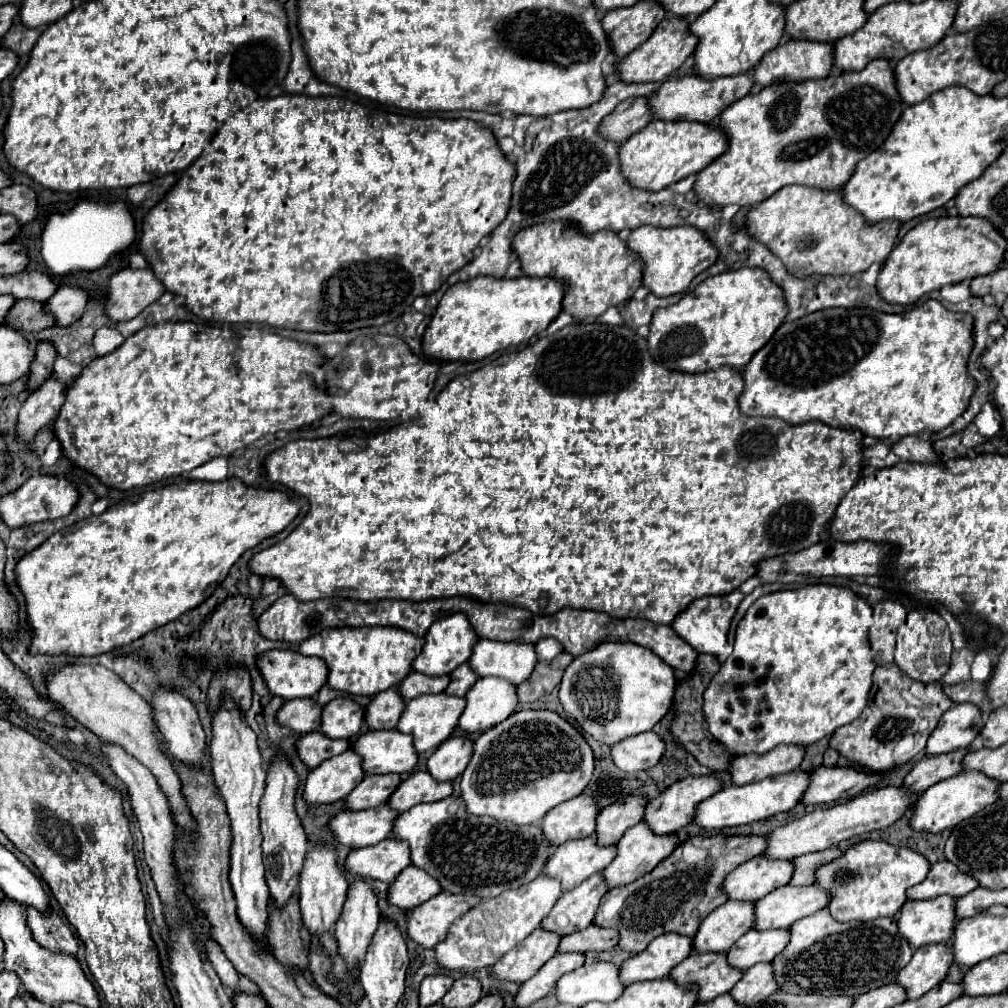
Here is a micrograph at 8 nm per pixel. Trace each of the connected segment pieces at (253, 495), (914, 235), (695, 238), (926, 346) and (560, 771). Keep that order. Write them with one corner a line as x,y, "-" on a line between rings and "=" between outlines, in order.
229,478
229,480
201,481
187,480
179,483
172,483
166,486
158,486
133,496
133,498
125,498
113,506
109,506
103,514
99,516
89,516
87,520
81,520
79,524
73,524
71,528
65,528
63,532
55,532
55,536
47,538
39,548
35,548
35,552
29,552
27,556
23,556
23,560
19,560
15,572
17,572
17,584
23,590
25,598
27,598
27,616
29,616
29,624
33,626
33,644
31,644
31,652
33,654
71,654
71,656
97,656
97,654
105,654
111,652
115,648
127,646
133,640
145,636
147,632
165,626
167,622
177,620
181,614
197,608
201,602
205,602
213,590
227,578
231,566
239,560
239,556
257,546
259,542
263,542
269,536
279,534
295,516
299,514
299,508
293,500
289,500
283,492
279,490
265,490
265,488
253,488
243,484
237,478
=
939,216
939,218
927,218
919,222
915,228
911,228
903,240
893,248
889,258
883,264
883,270
877,280
879,294
891,302
891,304
915,304
923,294
929,294
933,290
941,290
947,284
957,284
963,280
973,280
981,274
991,274
1003,264
1007,240
985,218
979,216
=
641,226
631,232
627,238
627,244
631,250
635,250
643,262
643,284
655,294
655,296
671,296
677,292
683,292
689,288
691,280
715,264
719,258
719,250
715,244
707,238
705,232
693,228
693,226
673,226
673,228
659,228
659,226
=
927,300
921,306
913,308
913,310
905,310
899,314
885,314
867,306
853,306
853,308
825,308
813,314
807,314
799,320
793,322
783,322
777,332
773,334
773,338
751,358
751,362
747,364
743,378
745,378
745,390
739,398
739,406
741,412
745,416
777,416
789,424
805,424
811,420
819,420
823,424
829,426
839,426
845,430
861,430
867,436
875,436
875,438
883,438
883,440
897,440
909,434
917,434
917,432
939,432
943,428
947,428
957,416
961,416
967,406
971,396
975,394
975,378
969,374
967,370
967,360
971,354
971,348
975,344
973,340
973,316
971,314
963,314
963,312
949,312
939,300
=
517,710
475,740
475,754
461,778
461,796
467,804
467,812
475,816
491,816
513,824
539,824
551,808
567,798
579,796
587,788
593,770
595,756
591,746
563,716
551,710

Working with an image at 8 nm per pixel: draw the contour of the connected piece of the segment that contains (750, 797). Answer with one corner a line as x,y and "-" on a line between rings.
793,770
793,772
779,774
773,778
765,778
765,780
753,782
753,784
723,788
715,796
711,796
711,798
703,800
703,804
699,804
695,822
703,830
717,830
717,828
741,826
741,824
765,820
765,818
775,816
779,812
789,812
801,802
803,792
809,788
809,776
811,774
807,770

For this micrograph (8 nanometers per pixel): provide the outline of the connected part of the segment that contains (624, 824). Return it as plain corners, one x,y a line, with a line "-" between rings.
625,796
615,804
603,808
597,816
597,840
599,844
617,844
627,828
643,822
645,796

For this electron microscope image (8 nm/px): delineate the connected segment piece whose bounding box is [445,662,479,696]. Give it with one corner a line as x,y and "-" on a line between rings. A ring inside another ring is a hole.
461,664
455,672
451,672
451,684
447,686
447,694
453,694
453,696
465,696
469,692
469,688
479,680
479,676
475,672
471,672
473,668
465,664

